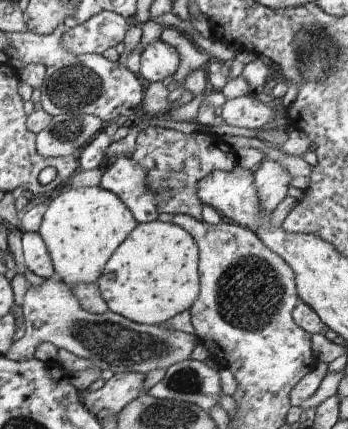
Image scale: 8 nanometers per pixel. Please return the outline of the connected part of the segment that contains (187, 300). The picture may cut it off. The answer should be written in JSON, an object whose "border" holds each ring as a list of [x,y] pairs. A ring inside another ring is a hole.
{"border":[[[155,219],[152,222],[137,224],[137,227],[129,232],[123,243],[113,252],[95,283],[113,313],[143,325],[163,325],[171,317],[189,311],[197,301],[200,287],[198,263],[199,251],[193,237],[173,222]]]}

